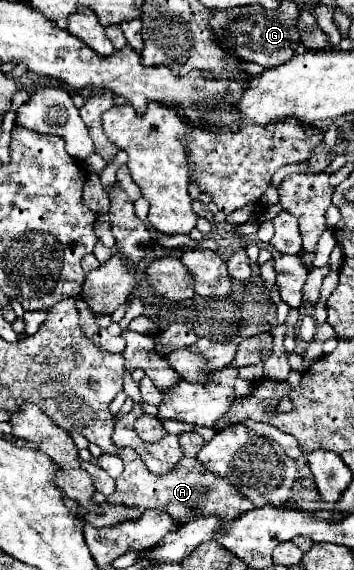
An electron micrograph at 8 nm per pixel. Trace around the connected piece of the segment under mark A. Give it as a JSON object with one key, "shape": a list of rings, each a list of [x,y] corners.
{"shape":[[[192,431],[192,433],[180,435],[180,445],[184,445],[184,457],[180,459],[180,465],[176,465],[176,469],[172,469],[172,473],[166,473],[166,475],[150,473],[134,449],[124,449],[124,453],[120,453],[120,459],[124,461],[124,471],[116,479],[116,491],[108,497],[108,501],[138,507],[140,511],[154,507],[170,513],[180,523],[188,523],[194,517],[210,515],[210,513],[220,517],[222,521],[232,521],[236,519],[236,515],[242,515],[254,509],[252,503],[234,489],[234,485],[228,485],[228,481],[208,473],[208,469],[200,465],[196,455],[202,449],[204,441],[198,433]]]}

